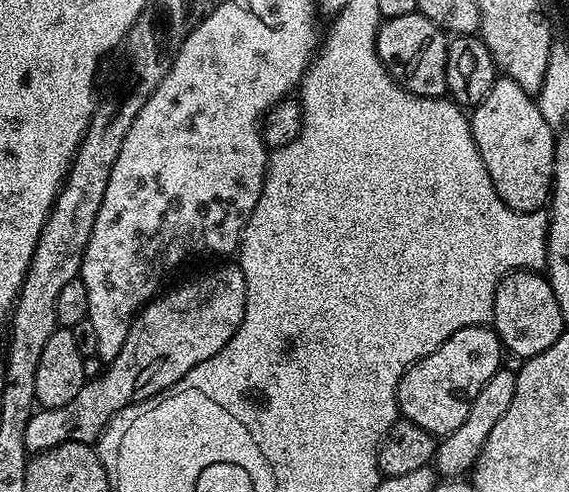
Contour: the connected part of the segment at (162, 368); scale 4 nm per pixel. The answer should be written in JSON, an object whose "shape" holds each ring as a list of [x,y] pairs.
{"shape":[[[233,263],[223,266],[222,269],[213,269],[202,277],[193,277],[190,281],[175,286],[170,293],[164,293],[154,297],[141,308],[140,313],[133,318],[127,339],[123,339],[123,348],[119,350],[119,355],[115,355],[115,359],[104,366],[97,378],[86,380],[79,395],[75,395],[75,399],[71,399],[67,407],[38,408],[34,412],[33,418],[25,428],[25,447],[30,454],[46,453],[48,449],[54,449],[65,441],[93,445],[105,432],[109,420],[116,413],[179,383],[179,379],[183,379],[183,375],[187,375],[191,367],[199,367],[203,359],[211,359],[211,355],[223,351],[231,335],[239,331],[239,323],[243,323],[247,303],[247,283],[243,279],[240,264]]]}

